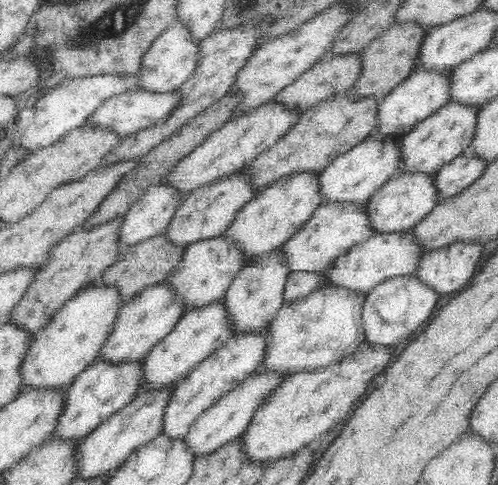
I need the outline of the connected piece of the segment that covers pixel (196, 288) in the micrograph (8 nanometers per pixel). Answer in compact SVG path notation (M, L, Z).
M222 236L202 240L187 246L181 262L165 278L164 284L173 290L183 312L204 309L214 302L221 302L235 274L242 268L243 258L235 246L230 245Z

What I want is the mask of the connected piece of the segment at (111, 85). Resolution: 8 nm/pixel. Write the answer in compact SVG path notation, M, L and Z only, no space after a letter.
M110 74L62 80L58 85L49 89L48 94L44 94L44 96L36 100L36 104L34 104L34 121L30 126L26 126L23 132L16 129L18 134L15 134L16 142L13 142L13 145L24 148L24 150L34 151L53 145L67 132L84 126L88 115L104 99L112 97L114 94L120 94L120 92L140 90L137 82L136 76L118 78L117 75Z

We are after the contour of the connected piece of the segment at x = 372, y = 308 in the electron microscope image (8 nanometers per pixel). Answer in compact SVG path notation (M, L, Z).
M410 274L389 278L364 295L361 310L364 335L362 343L392 348L421 330L420 325L428 320L440 297Z

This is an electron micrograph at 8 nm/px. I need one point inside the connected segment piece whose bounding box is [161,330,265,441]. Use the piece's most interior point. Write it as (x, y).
(228, 366)

